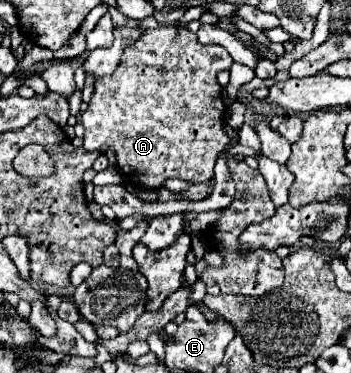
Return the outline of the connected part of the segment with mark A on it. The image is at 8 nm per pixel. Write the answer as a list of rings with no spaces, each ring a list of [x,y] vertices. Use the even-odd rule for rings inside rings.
[[[160,27],[160,29],[148,29],[138,41],[134,41],[130,47],[126,47],[120,65],[116,67],[116,71],[112,75],[108,75],[106,79],[100,79],[94,87],[92,99],[88,103],[88,109],[82,113],[80,123],[84,125],[86,133],[84,133],[84,147],[88,147],[90,151],[106,151],[106,147],[114,147],[116,151],[116,165],[118,169],[126,175],[126,179],[136,185],[136,187],[146,187],[146,189],[160,189],[164,185],[166,179],[178,177],[178,179],[186,179],[186,181],[208,181],[212,177],[212,169],[216,163],[218,153],[230,143],[228,133],[224,131],[224,115],[226,115],[226,105],[224,105],[224,97],[222,97],[222,87],[218,83],[218,73],[222,69],[230,69],[234,63],[234,59],[230,57],[230,53],[222,47],[222,45],[204,45],[198,41],[196,33],[192,33],[186,27]]]

